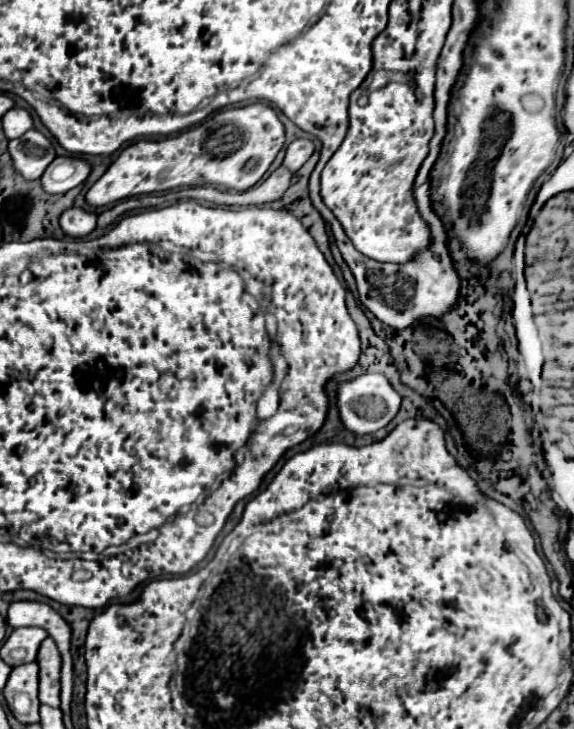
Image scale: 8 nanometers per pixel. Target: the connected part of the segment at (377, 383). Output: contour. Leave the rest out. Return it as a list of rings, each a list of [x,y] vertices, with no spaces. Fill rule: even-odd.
[[[365,373],[353,381],[347,381],[339,387],[339,413],[345,427],[357,435],[375,433],[397,415],[401,407],[401,395],[391,387],[385,375],[381,373]]]

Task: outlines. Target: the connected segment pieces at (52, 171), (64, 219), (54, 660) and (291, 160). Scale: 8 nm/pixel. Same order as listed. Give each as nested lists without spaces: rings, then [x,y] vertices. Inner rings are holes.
[[[58,156],[41,177],[41,185],[47,193],[65,193],[87,179],[91,165],[80,157]]]
[[[71,207],[61,215],[61,229],[73,239],[89,235],[95,229],[95,225],[97,225],[97,213],[93,211]]]
[[[47,637],[39,647],[39,701],[51,707],[59,707],[59,673],[61,655],[51,637]]]
[[[295,139],[293,143],[289,143],[287,153],[285,153],[285,161],[283,165],[289,167],[291,171],[301,169],[301,165],[311,157],[313,153],[313,143],[309,139]]]

